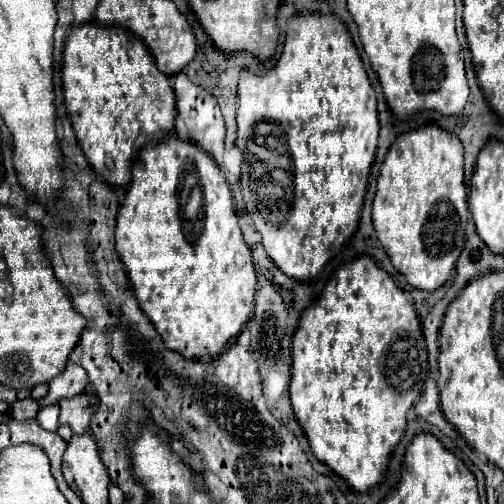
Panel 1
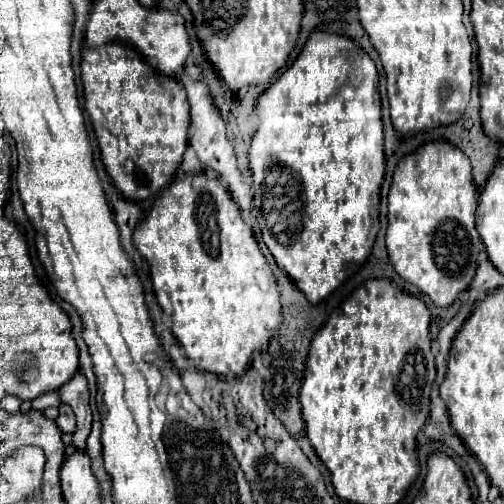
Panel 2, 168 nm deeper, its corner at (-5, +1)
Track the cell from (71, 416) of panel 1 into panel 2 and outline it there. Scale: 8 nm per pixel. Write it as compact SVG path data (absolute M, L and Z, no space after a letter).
M60 404L58 410L60 410L60 414L58 414L58 418L56 418L58 428L60 428L62 432L74 432L74 430L76 430L76 418L74 418L72 408L70 408L68 404Z

